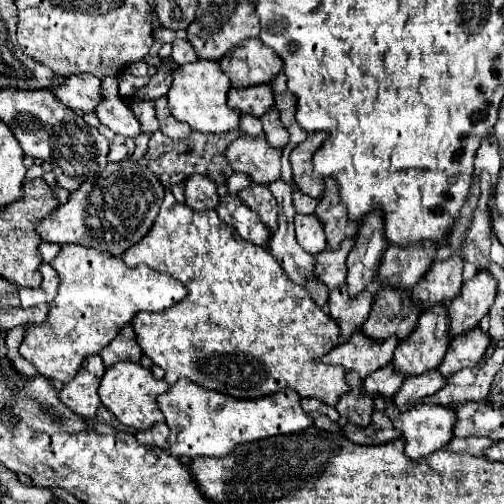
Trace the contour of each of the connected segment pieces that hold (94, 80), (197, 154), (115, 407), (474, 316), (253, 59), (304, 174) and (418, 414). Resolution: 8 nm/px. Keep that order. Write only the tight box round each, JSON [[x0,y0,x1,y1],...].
[[50,73,100,111],[144,129,240,185],[98,361,168,429],[448,271,496,337],[220,39,284,87],[290,133,326,199],[392,403,454,461]]

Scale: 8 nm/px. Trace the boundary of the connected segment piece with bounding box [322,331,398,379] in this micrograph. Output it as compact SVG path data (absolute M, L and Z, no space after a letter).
M356 331L346 343L334 347L330 353L322 357L324 363L342 365L346 371L356 371L362 379L370 373L378 371L380 367L388 365L392 361L392 353L398 345L398 339L386 339L386 341L374 341L364 337L360 331Z

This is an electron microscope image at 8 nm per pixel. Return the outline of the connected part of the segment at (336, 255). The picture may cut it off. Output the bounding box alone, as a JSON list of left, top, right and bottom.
[314,245,350,291]

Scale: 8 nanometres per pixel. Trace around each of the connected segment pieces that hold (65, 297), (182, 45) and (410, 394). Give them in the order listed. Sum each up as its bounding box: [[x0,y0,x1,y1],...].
[[20,245,188,383],[172,39,196,65],[390,369,448,405]]

